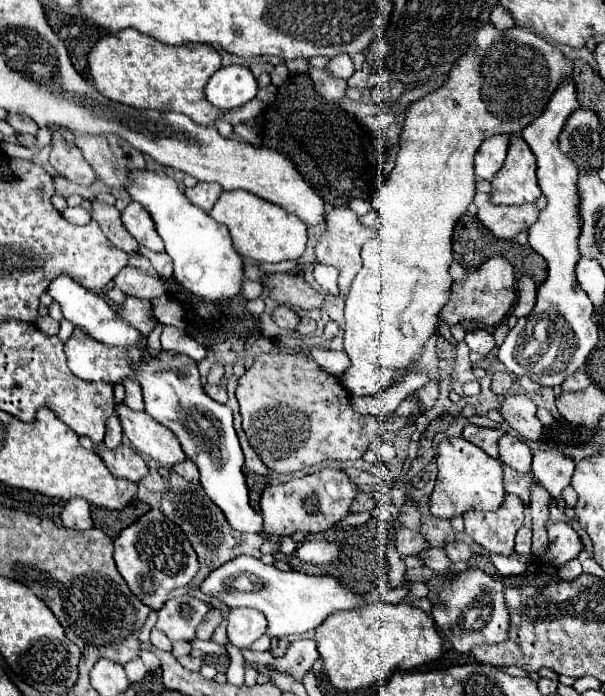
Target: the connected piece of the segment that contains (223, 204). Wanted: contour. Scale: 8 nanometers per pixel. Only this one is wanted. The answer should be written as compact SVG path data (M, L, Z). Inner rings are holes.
M224 192L210 212L216 222L226 224L230 230L230 238L244 258L254 262L284 262L284 260L298 260L306 248L306 224L288 210L266 202L250 192Z

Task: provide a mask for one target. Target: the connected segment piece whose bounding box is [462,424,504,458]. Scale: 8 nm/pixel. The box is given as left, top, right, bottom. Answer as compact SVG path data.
M468 424L462 432L462 436L476 444L478 448L482 448L488 456L498 458L498 440L504 436L504 430L500 428L480 428L480 426L472 426Z

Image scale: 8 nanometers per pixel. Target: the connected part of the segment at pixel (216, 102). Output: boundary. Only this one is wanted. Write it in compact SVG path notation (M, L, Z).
M226 66L220 68L210 80L206 82L204 94L206 100L224 112L230 112L238 106L244 106L256 96L258 84L252 72L244 66Z

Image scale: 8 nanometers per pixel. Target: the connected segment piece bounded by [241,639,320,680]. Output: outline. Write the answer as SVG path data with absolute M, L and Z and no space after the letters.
M310 639L294 640L286 654L279 658L273 658L269 651L254 652L247 649L246 652L244 648L241 652L246 660L274 666L276 670L284 668L284 672L290 672L296 680L302 680L302 676L312 668L314 660L320 656L316 650L316 642Z

